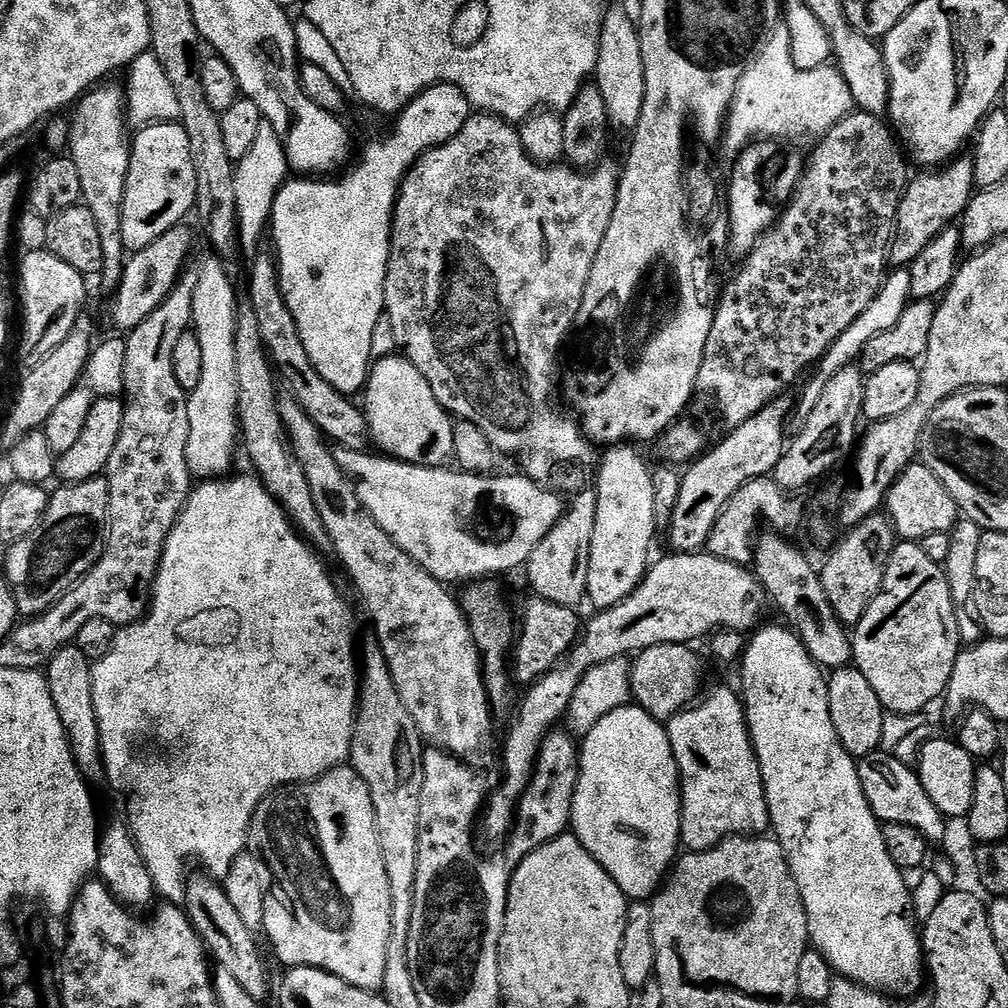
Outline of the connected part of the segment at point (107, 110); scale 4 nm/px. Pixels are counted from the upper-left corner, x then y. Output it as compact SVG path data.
M104 82L93 87L91 91L80 97L75 105L76 113L70 116L70 129L68 131L68 144L74 166L78 166L78 179L82 182L82 202L90 210L94 223L98 225L98 234L102 237L102 258L104 259L104 288L112 294L119 286L123 276L126 261L126 249L122 242L122 202L126 194L126 174L130 170L132 146L130 132L128 136L129 121L126 119L126 92L123 87Z

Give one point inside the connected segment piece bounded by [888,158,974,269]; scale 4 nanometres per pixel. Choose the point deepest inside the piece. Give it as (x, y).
(933, 201)

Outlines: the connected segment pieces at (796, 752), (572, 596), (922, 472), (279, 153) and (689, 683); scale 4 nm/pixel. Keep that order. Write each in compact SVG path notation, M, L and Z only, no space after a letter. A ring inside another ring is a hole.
M776 624L770 625L769 628L764 627L757 627L744 645L742 659L738 664L741 688L739 691L744 701L744 717L748 719L748 733L762 770L770 828L774 833L774 839L780 843L786 854L788 865L794 874L794 882L798 882L798 890L802 894L802 902L808 919L808 939L811 947L820 952L822 958L826 958L826 962L837 977L852 980L864 988L873 988L876 992L883 992L893 998L908 996L911 992L918 991L920 983L923 980L925 983L926 980L922 936L910 915L910 884L904 881L905 873L894 862L894 858L890 858L886 850L884 829L881 821L877 820L870 810L870 802L866 802L866 794L862 790L862 782L858 778L856 769L857 761L844 749L838 738L838 730L834 730L834 718L830 718L830 698L825 673L809 658L806 646L802 646L802 642L791 628L787 626L779 628Z
M588 486L584 488L565 507L564 514L560 521L538 542L534 554L528 559L526 573L528 580L532 583L532 588L537 597L541 600L549 600L555 604L566 604L569 606L579 605L579 600L583 601L588 594L588 567L590 566L590 542L594 538L594 518L596 517L596 489Z
M913 462L892 483L892 489L886 497L886 515L901 541L923 542L930 534L951 533L962 513L957 508L954 498L946 494L946 486L942 486L942 482L934 478L932 471L924 464Z
M264 123L258 130L257 141L253 149L246 154L244 159L237 161L234 178L234 198L238 210L238 222L240 223L240 246L246 253L257 251L256 243L260 235L265 235L272 218L272 207L280 189L284 187L290 176L288 159L284 153L284 145L281 144L278 134L272 124Z
M659 644L635 653L634 659L631 661L632 700L639 708L649 712L656 720L667 722L679 712L684 711L701 695L700 679L704 676L704 664L700 661L700 656L694 649L695 647L686 644Z

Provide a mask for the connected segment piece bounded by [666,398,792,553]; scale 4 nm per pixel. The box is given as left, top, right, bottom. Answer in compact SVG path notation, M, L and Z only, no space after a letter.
M788 398L770 401L761 412L731 429L721 444L716 444L713 448L711 445L683 469L678 506L674 506L674 514L666 521L673 553L701 551L707 545L710 530L714 530L714 522L718 522L726 502L734 498L736 491L746 482L757 480L759 476L771 477L786 447L784 423L788 420L792 404L784 399Z

